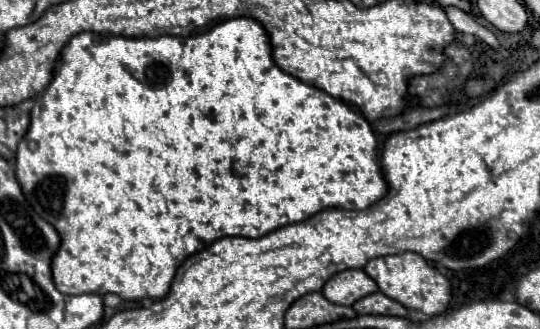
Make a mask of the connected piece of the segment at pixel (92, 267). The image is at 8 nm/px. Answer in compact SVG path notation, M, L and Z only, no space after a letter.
M237 17L215 25L209 33L191 37L163 35L153 39L131 39L99 33L81 33L73 37L69 45L61 51L61 57L55 65L53 81L35 99L35 107L31 109L29 131L17 149L17 179L31 207L61 235L61 247L53 259L53 279L55 287L61 293L117 293L125 301L141 301L145 297L165 297L179 265L189 255L199 253L221 237L257 239L283 225L309 219L311 215L329 207L367 209L369 205L377 203L381 197L385 197L389 189L381 173L377 151L377 137L359 111L351 109L339 99L333 99L325 91L281 71L273 61L271 41L263 25L251 17Z

